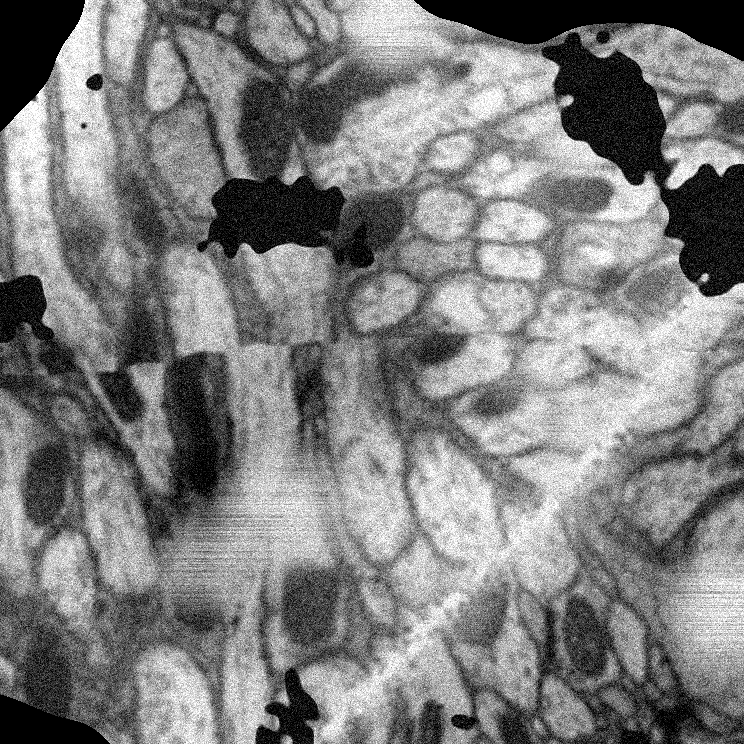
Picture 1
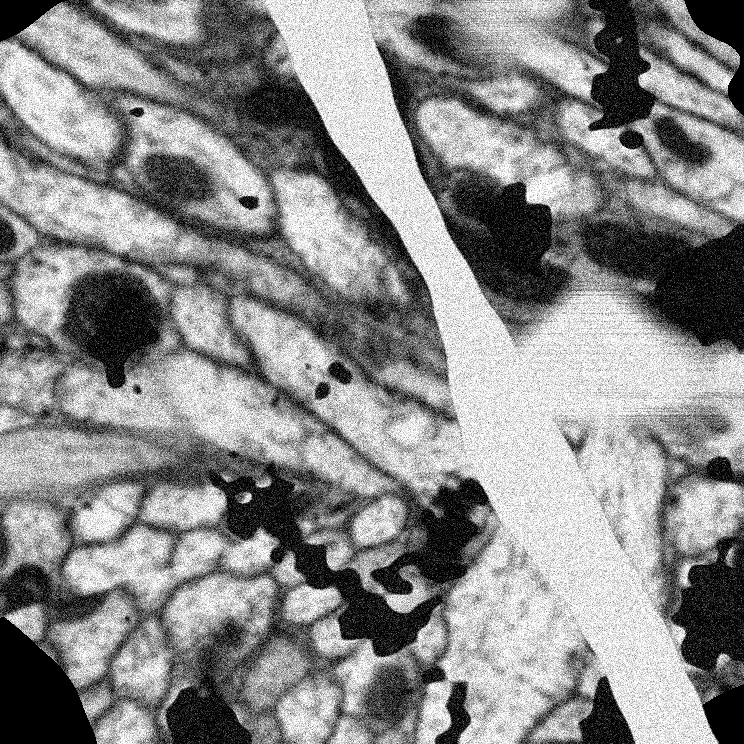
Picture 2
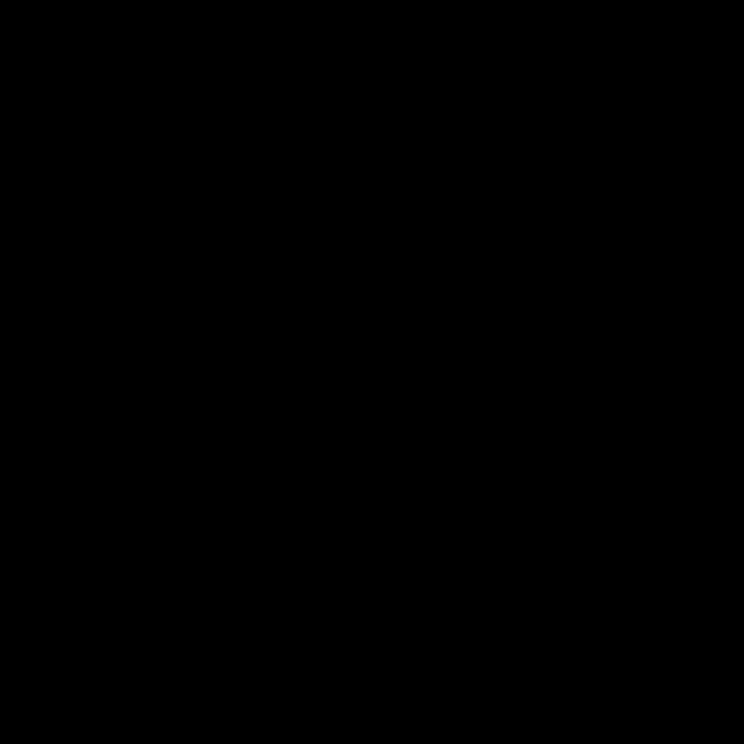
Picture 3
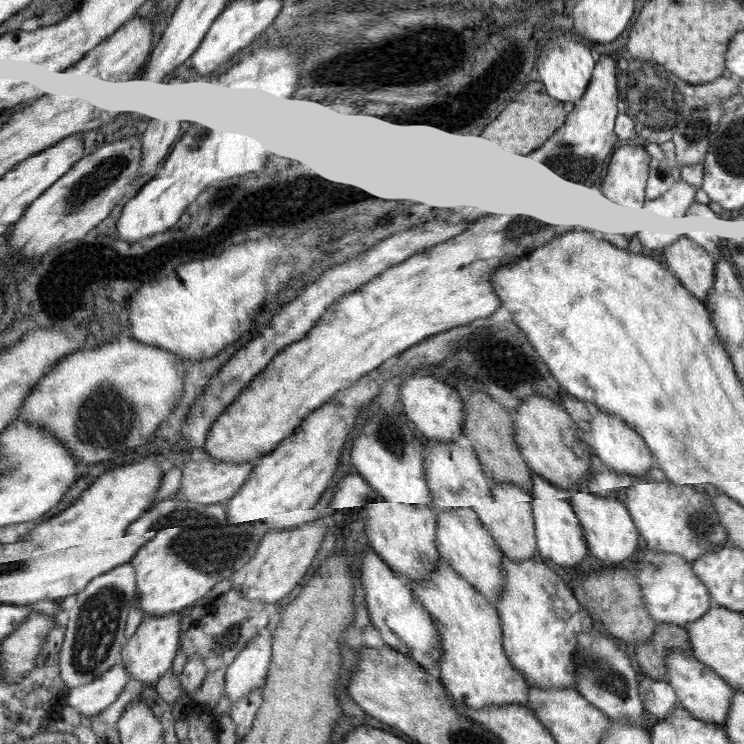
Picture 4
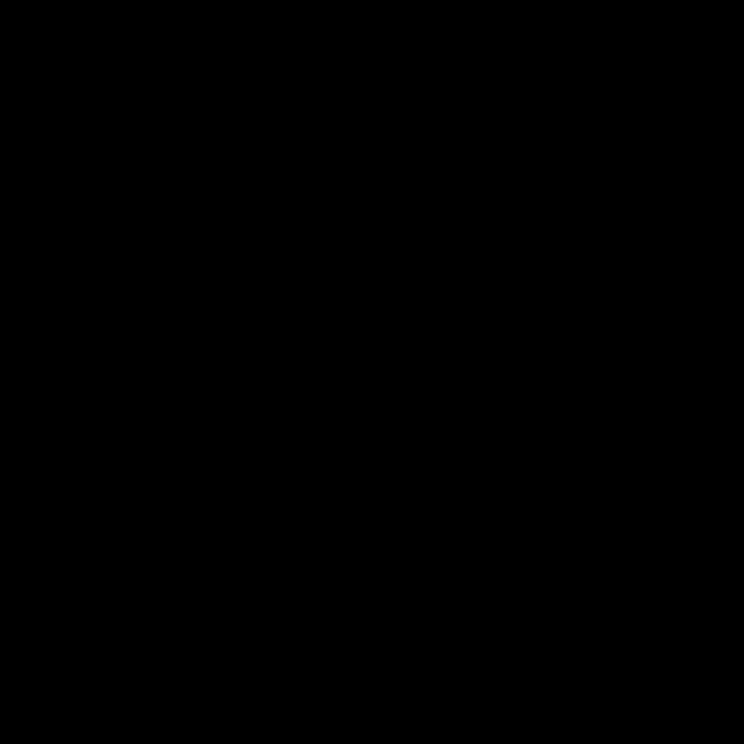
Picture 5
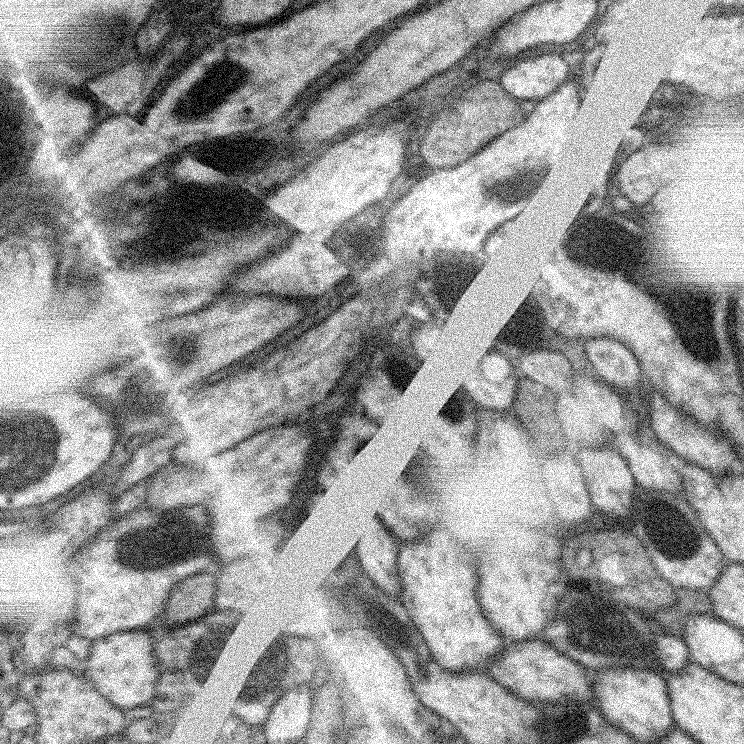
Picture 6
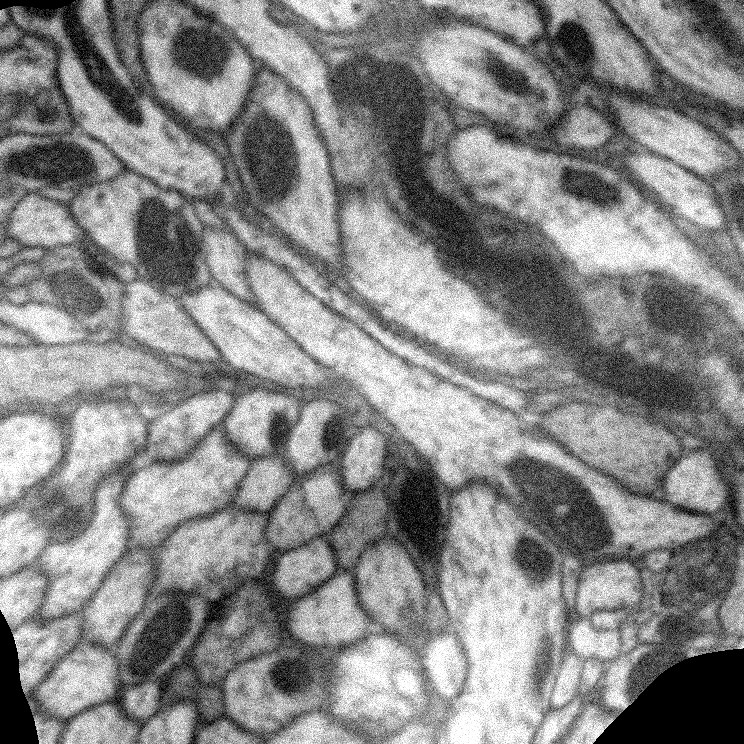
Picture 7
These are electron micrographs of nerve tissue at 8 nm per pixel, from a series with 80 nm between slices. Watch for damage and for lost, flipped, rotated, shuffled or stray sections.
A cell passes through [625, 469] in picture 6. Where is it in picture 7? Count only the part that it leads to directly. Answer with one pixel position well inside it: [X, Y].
[334, 614]

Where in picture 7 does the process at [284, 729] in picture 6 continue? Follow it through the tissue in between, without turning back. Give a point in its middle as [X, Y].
[48, 326]

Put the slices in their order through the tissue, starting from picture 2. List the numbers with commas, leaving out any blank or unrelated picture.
2, 4, 7, 1, 6

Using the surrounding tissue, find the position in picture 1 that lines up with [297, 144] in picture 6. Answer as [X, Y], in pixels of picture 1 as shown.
[143, 331]

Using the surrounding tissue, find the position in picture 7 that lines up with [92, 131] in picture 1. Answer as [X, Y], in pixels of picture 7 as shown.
[734, 405]

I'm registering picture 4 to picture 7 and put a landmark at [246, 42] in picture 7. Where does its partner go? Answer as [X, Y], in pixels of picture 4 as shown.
[11, 412]

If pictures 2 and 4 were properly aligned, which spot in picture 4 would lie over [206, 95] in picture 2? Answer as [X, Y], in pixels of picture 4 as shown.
[25, 343]

